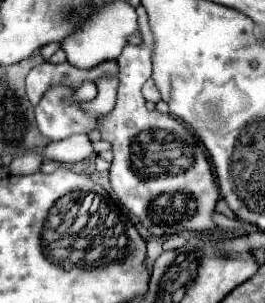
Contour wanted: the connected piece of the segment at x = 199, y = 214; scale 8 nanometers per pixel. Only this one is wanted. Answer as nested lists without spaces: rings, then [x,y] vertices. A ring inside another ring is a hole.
[[[127,45],[117,59],[119,63],[119,89],[117,89],[117,105],[111,113],[103,115],[97,121],[97,131],[103,141],[109,141],[113,147],[113,165],[111,165],[111,187],[117,193],[119,201],[139,217],[139,221],[157,237],[171,235],[175,231],[207,231],[213,229],[211,213],[215,211],[215,203],[219,199],[219,189],[215,185],[211,165],[203,153],[203,147],[195,139],[195,135],[171,115],[163,115],[159,111],[147,111],[145,99],[141,95],[143,83],[151,77],[151,49],[149,47],[133,47]]]

